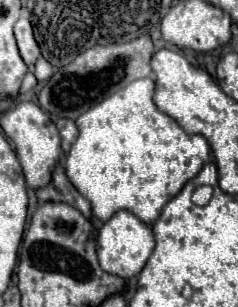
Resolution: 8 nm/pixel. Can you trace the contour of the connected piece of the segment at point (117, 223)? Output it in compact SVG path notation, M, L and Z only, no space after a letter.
M120 210L116 212L102 228L98 234L98 260L100 266L114 276L120 276L124 280L140 274L140 270L144 268L146 260L150 258L154 250L154 236L152 236L152 228L148 224L144 224L142 220L138 220L132 212L128 210Z

